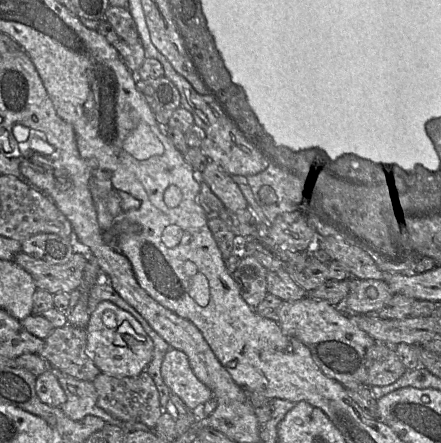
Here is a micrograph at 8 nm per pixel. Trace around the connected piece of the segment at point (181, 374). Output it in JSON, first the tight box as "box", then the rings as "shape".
{"box":[161,347,212,412],"shape":[[[169,347],[161,364],[165,385],[190,411],[196,412],[212,397],[211,391],[193,373],[187,356]]]}

